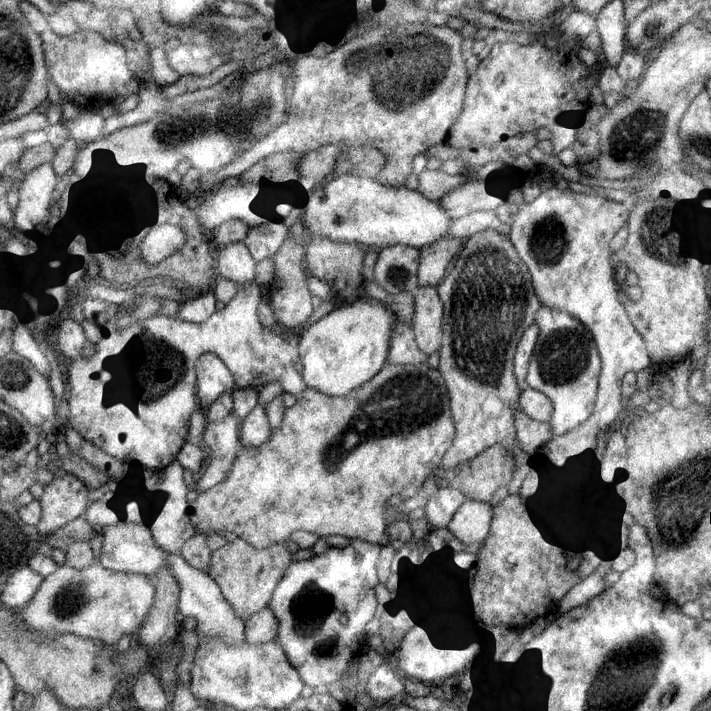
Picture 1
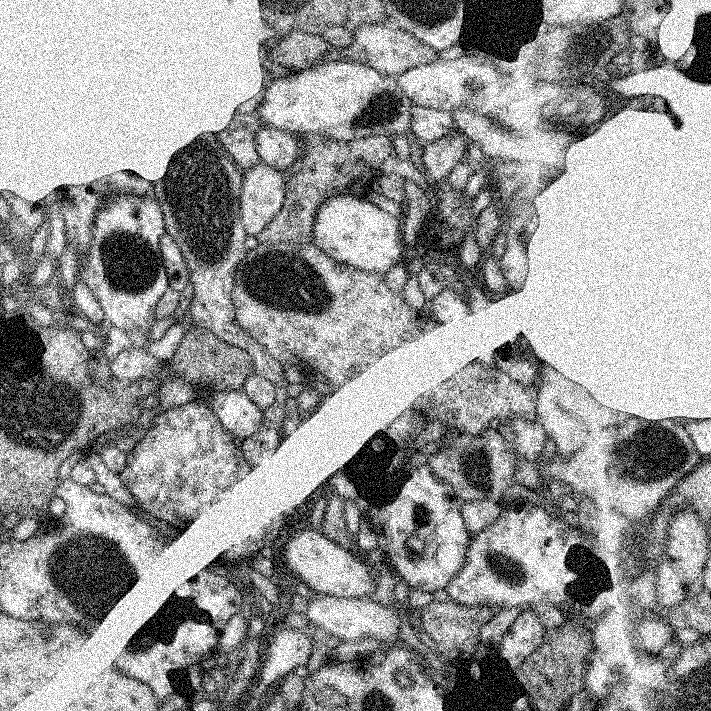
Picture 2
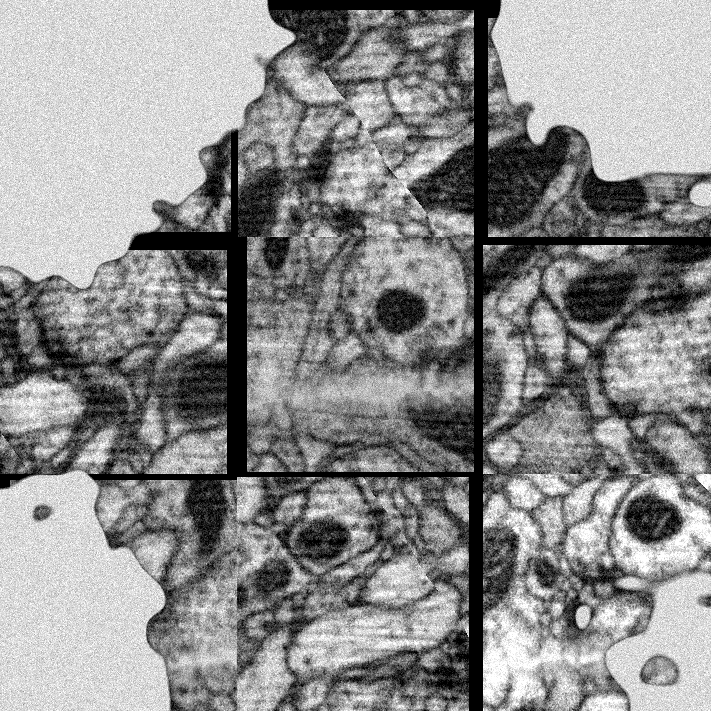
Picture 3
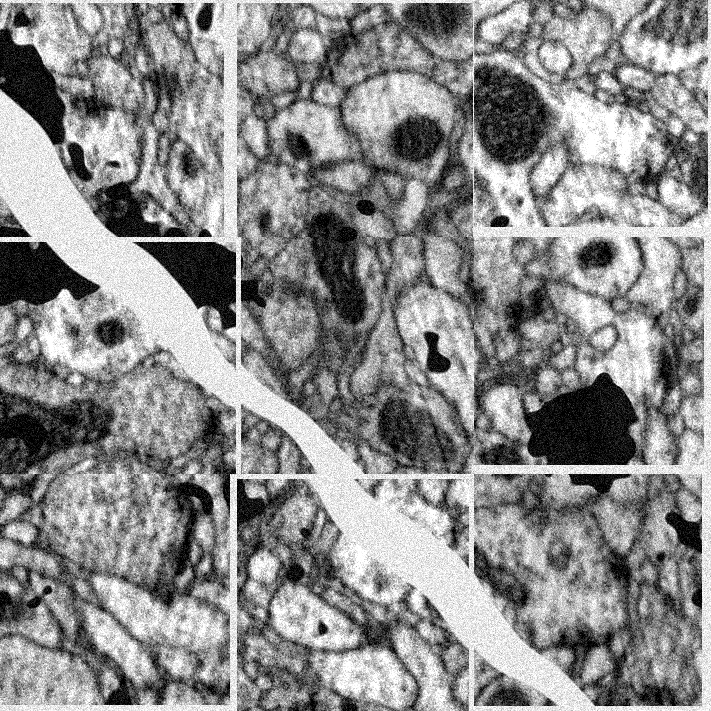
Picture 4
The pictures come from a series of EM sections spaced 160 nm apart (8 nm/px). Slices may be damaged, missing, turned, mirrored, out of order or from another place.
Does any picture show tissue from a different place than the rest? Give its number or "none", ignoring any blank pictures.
none

